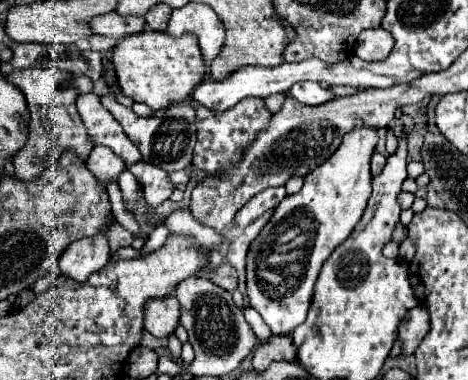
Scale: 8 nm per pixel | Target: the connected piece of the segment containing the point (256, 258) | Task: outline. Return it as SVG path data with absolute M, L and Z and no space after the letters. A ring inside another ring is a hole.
M357 122L357 126L345 134L329 162L323 162L305 176L301 192L281 200L269 224L251 244L247 256L247 296L249 304L261 314L273 334L291 334L305 322L323 262L361 220L371 194L369 160L377 142L377 128Z

